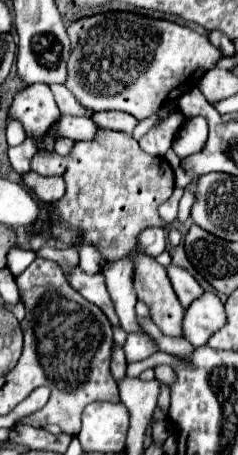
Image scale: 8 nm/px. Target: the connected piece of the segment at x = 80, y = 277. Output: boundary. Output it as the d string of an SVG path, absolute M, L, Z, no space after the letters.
M75 266L67 272L67 282L71 282L71 286L89 302L97 304L105 316L109 318L109 322L113 326L119 326L119 320L117 320L117 314L113 310L113 300L109 298L109 292L105 290L105 278L101 272L97 274L87 274L83 272L81 266Z

